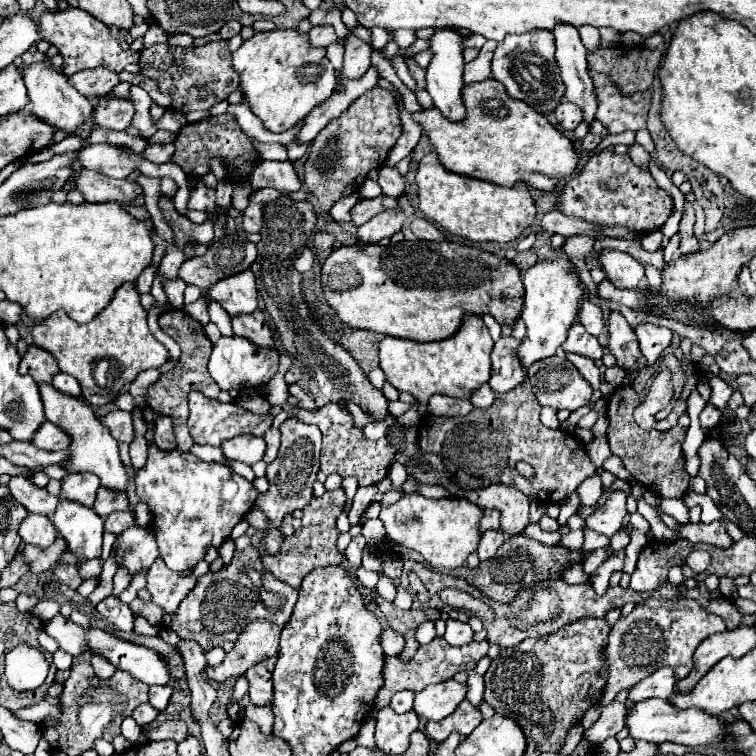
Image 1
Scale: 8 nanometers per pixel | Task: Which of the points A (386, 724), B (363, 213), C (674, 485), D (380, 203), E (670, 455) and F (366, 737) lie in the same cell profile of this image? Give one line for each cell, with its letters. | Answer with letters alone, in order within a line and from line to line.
A
B D
C E
F

